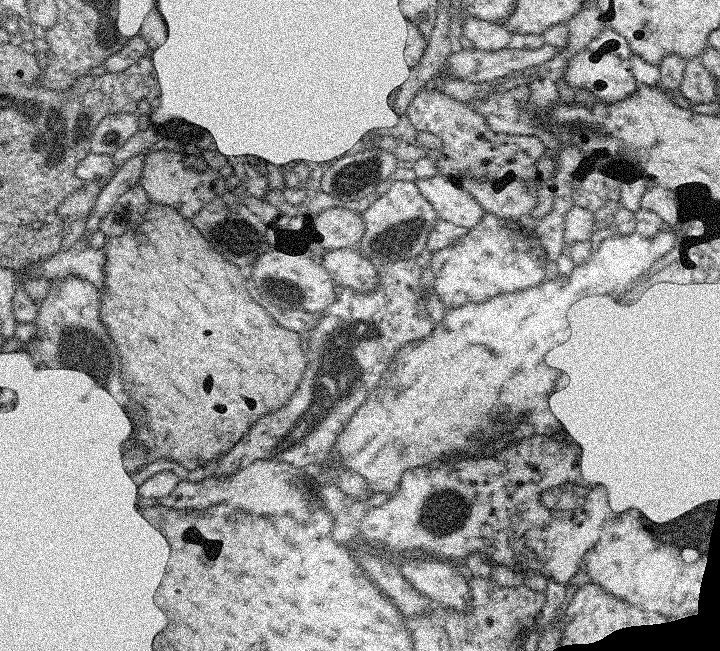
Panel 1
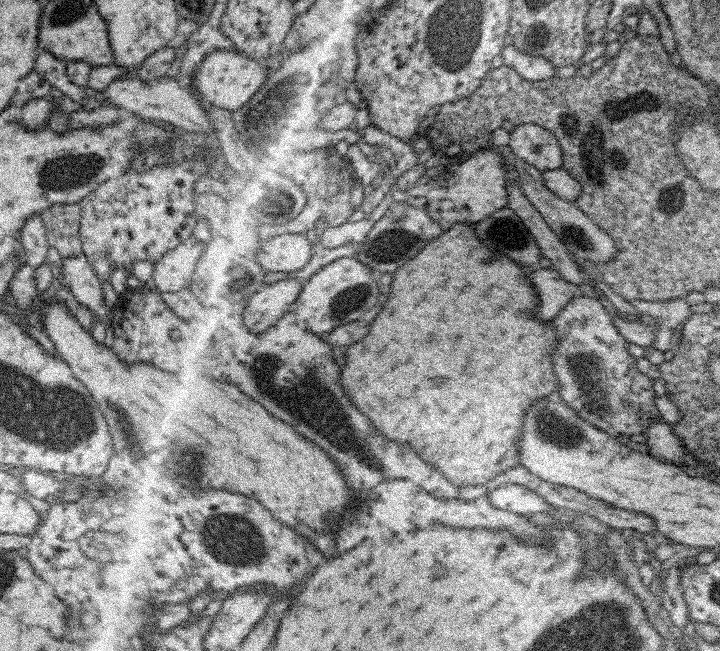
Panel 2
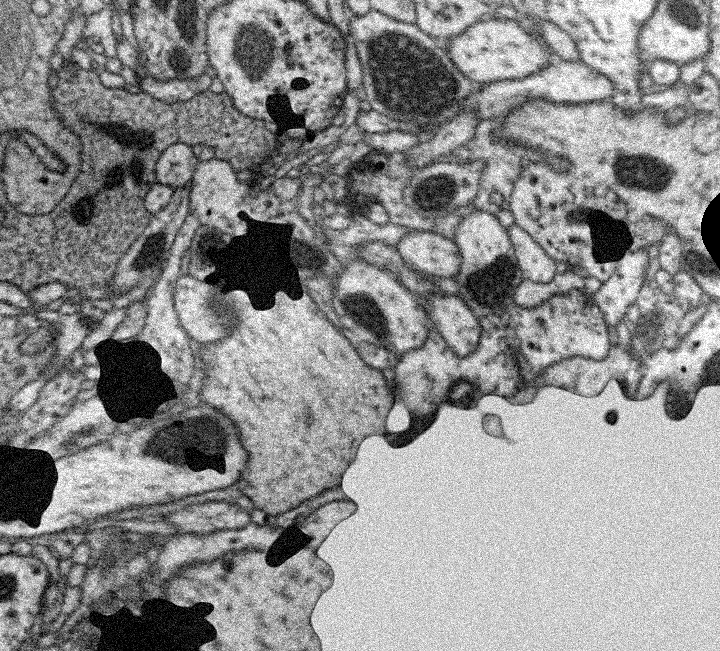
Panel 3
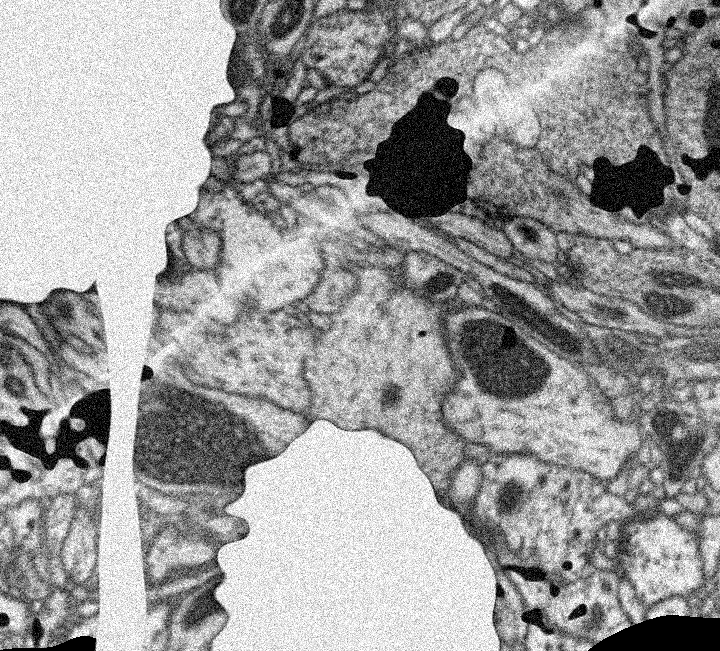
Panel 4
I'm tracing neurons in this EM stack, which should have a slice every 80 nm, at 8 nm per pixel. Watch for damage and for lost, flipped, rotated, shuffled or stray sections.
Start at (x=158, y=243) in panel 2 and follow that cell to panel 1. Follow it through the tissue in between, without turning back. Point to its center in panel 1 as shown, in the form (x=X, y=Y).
(x=473, y=154)

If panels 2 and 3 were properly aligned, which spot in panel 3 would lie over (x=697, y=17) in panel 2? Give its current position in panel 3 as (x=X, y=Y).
(x=20, y=44)

